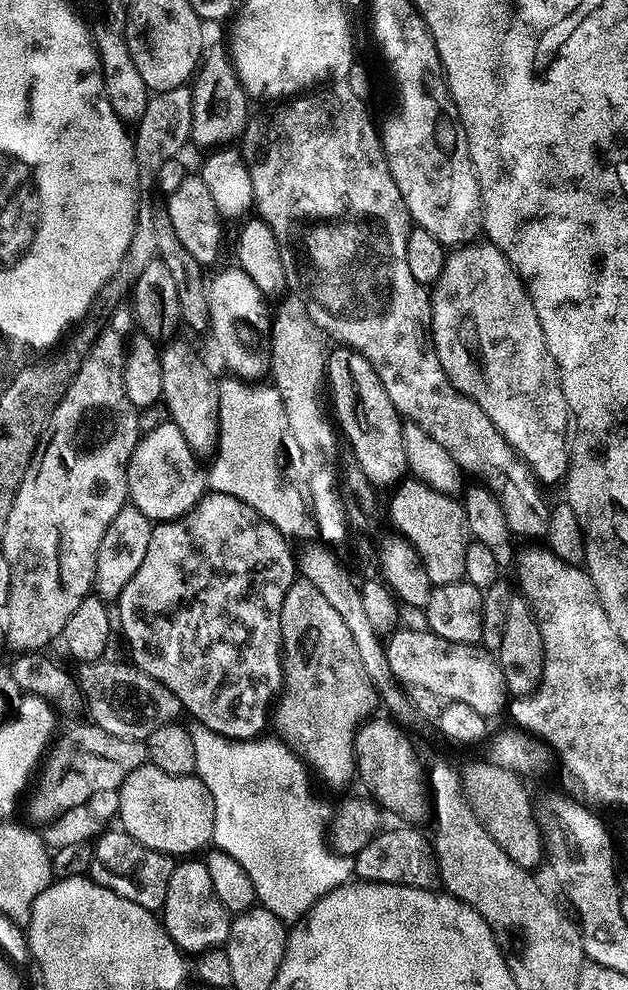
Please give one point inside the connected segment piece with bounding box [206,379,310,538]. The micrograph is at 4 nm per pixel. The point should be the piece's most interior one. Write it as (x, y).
(253, 425)

